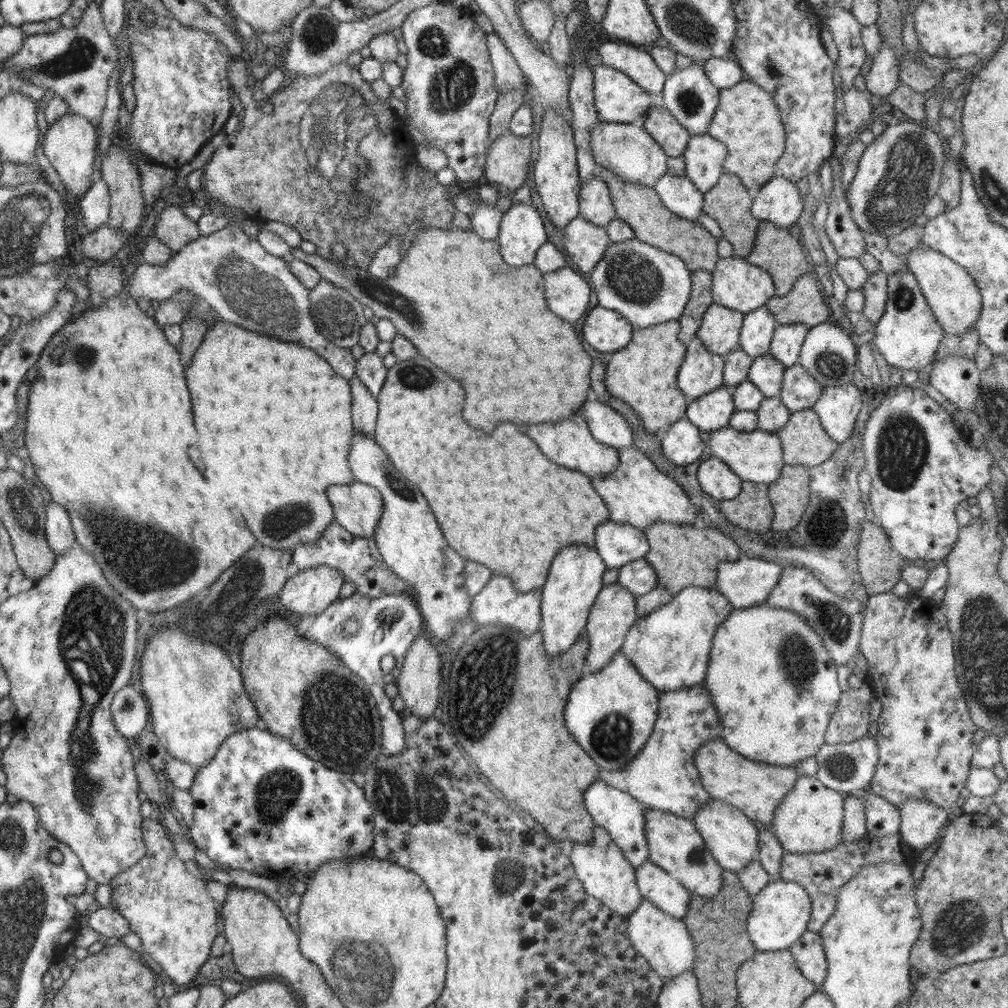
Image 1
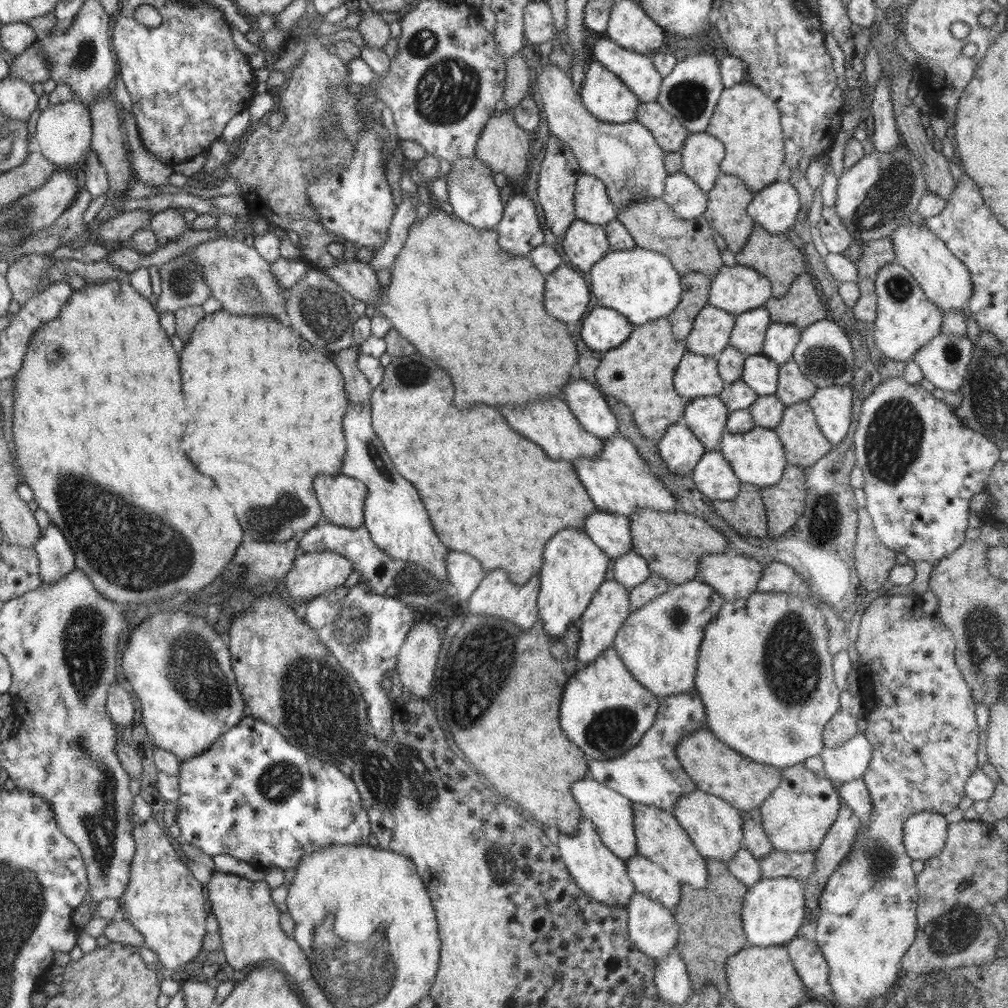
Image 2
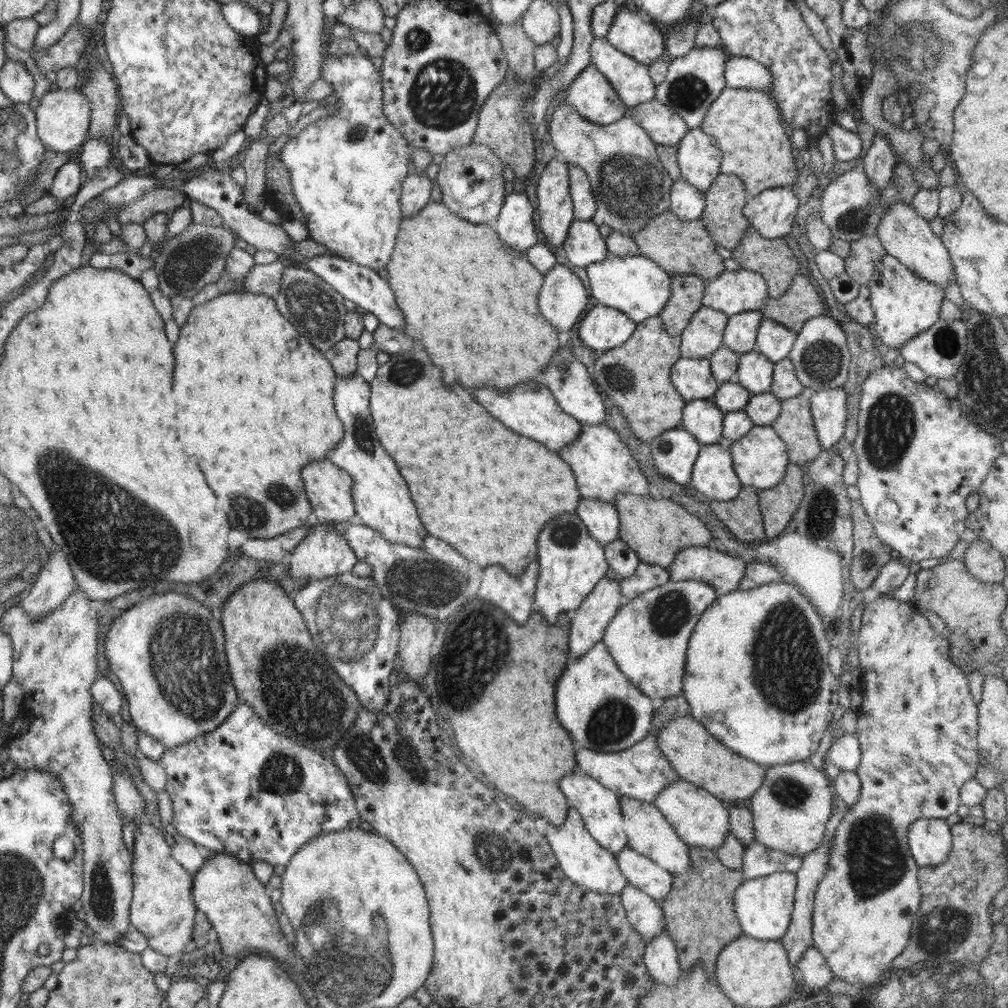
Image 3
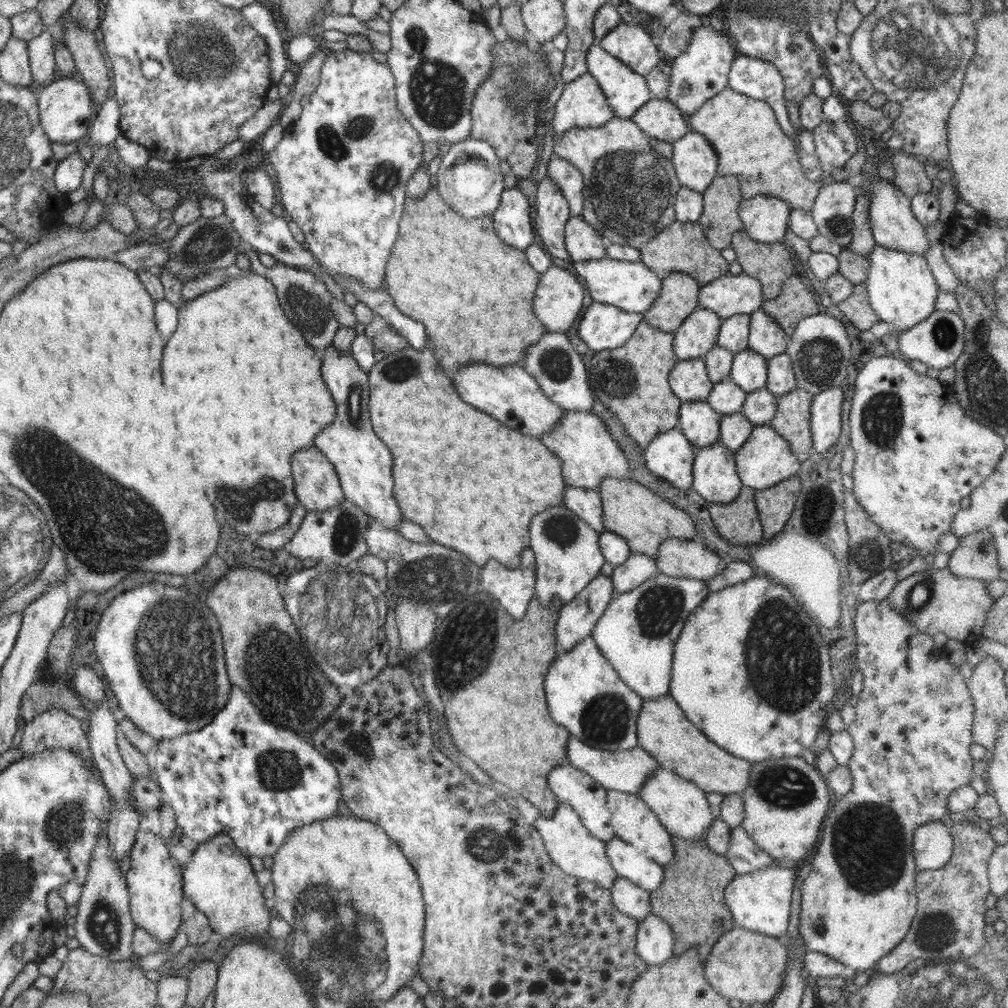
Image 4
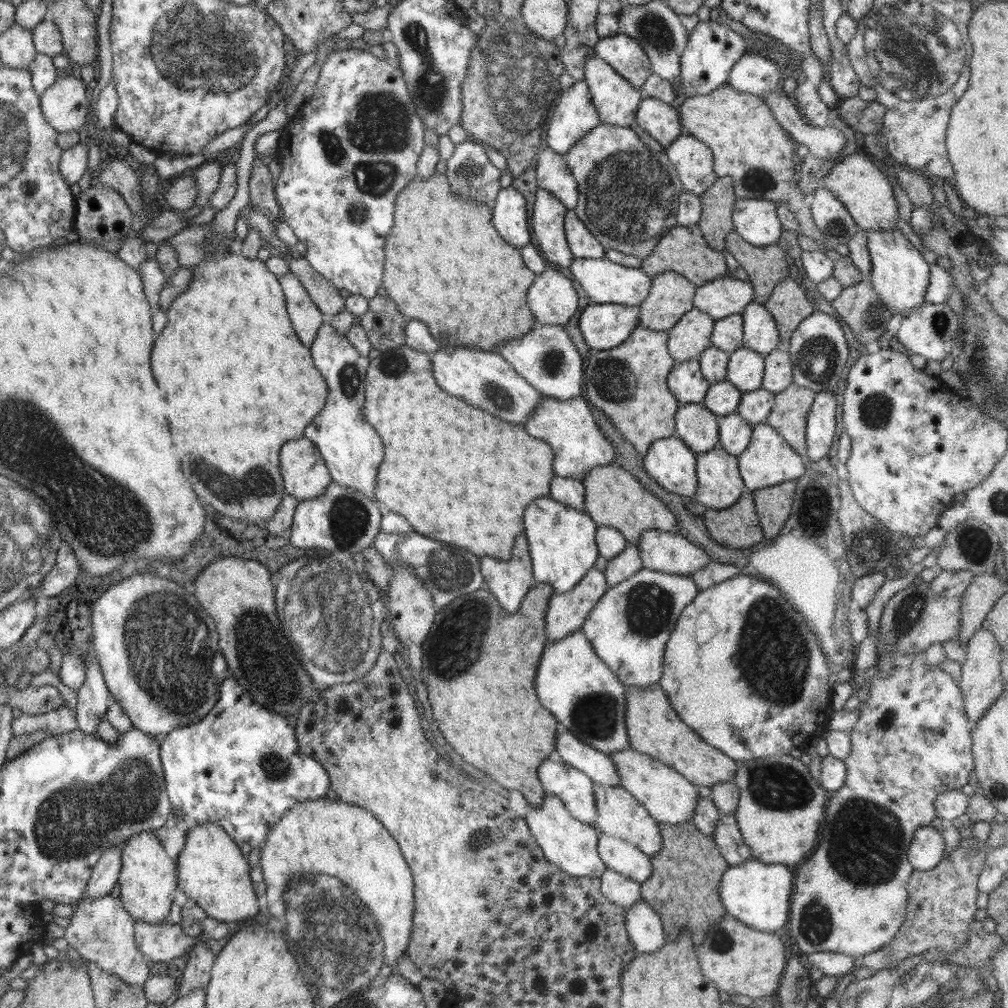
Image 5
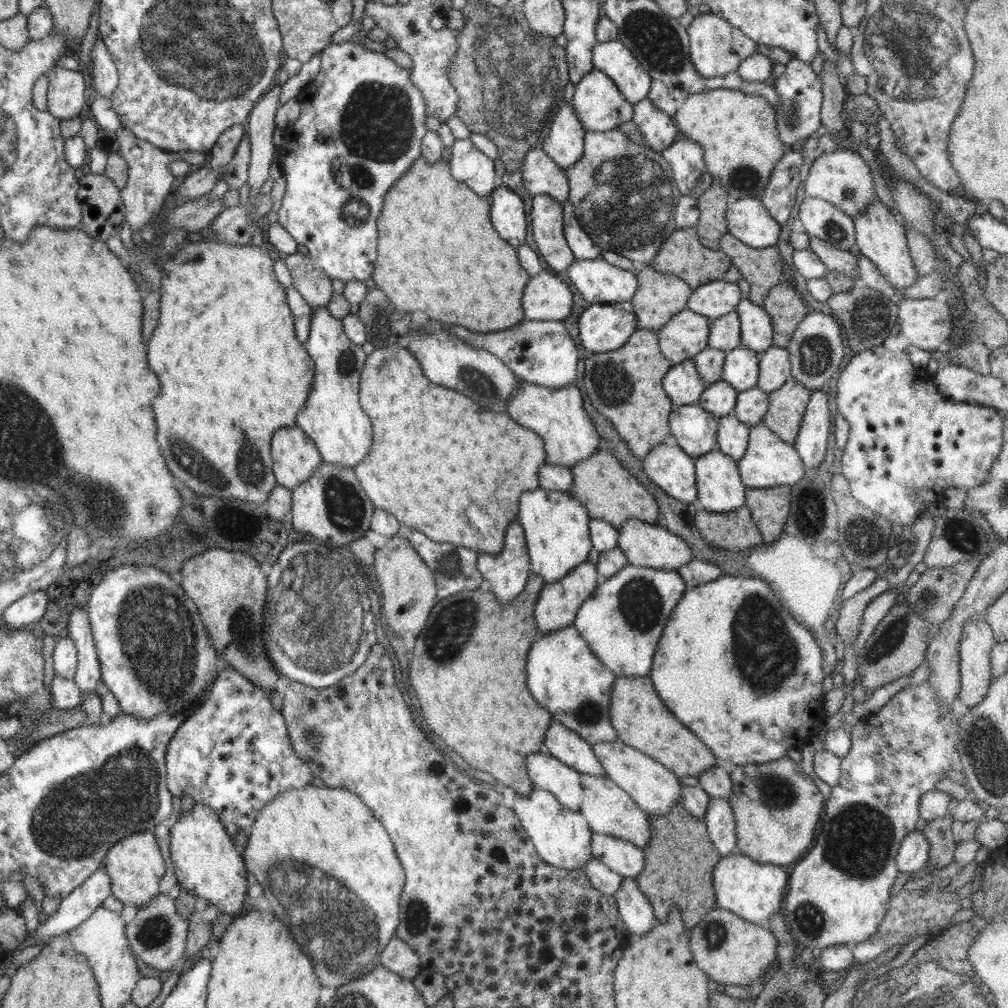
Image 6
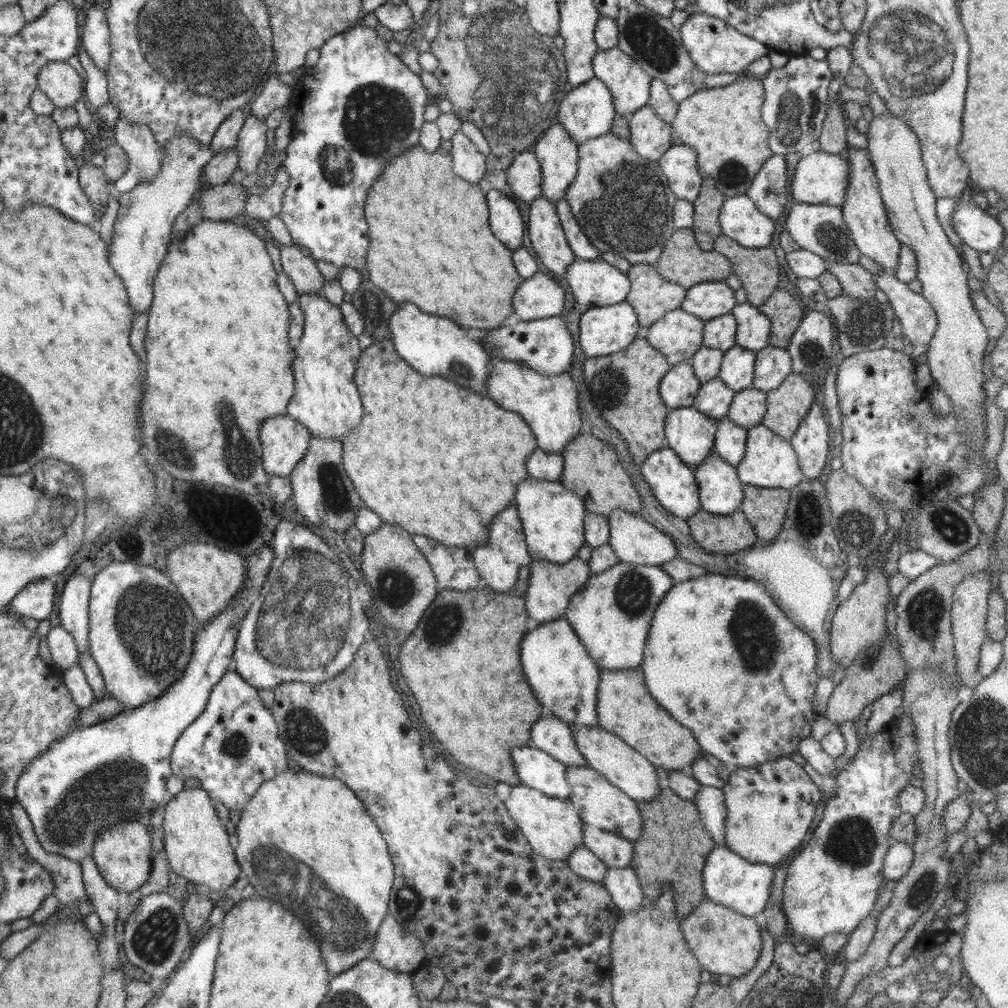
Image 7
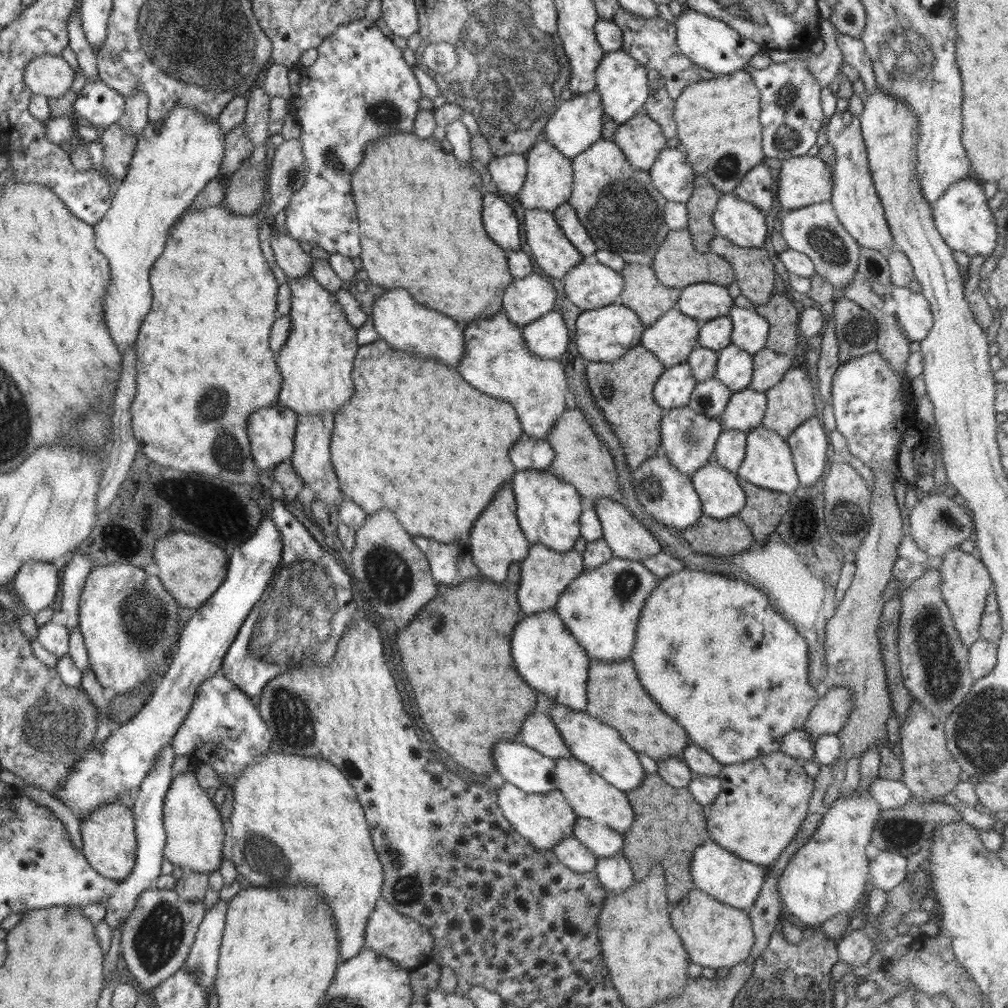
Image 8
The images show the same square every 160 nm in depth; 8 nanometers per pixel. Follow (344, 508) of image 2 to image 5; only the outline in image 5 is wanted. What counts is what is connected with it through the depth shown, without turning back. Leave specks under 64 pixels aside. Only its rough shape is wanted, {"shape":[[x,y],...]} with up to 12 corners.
{"shape":[[306,437],[284,442],[279,461],[285,491],[299,501],[333,481]]}

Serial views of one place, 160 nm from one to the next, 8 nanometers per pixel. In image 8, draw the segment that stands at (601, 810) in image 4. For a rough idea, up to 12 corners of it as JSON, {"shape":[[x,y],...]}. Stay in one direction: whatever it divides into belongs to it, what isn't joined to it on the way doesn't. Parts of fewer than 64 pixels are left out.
{"shape":[[518,742],[493,748],[497,771],[528,793],[557,788],[555,759]]}

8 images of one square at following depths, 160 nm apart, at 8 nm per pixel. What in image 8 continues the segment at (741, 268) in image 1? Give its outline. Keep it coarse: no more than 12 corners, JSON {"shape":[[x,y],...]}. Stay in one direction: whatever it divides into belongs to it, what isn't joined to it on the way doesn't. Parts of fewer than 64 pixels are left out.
{"shape":[[685,286],[676,304],[700,323],[728,315],[726,286]]}

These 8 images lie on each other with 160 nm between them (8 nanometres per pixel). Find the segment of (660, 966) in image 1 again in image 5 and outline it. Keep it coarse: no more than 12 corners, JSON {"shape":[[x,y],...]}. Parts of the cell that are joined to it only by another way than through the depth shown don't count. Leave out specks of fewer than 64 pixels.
{"shape":[[612,869],[600,879],[602,894],[629,909],[642,901],[641,883]]}

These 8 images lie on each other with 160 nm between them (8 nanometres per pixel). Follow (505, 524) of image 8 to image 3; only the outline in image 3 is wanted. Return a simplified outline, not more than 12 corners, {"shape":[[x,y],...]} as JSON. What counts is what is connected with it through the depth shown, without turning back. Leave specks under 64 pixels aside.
{"shape":[[539,562],[515,577],[484,569],[478,600],[523,625],[534,611]]}

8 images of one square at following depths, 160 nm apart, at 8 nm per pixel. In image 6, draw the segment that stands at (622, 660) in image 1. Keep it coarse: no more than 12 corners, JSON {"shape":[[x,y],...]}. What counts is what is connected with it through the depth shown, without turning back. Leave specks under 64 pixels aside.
{"shape":[[573,624],[541,634],[528,690],[591,745],[618,739],[617,675]]}

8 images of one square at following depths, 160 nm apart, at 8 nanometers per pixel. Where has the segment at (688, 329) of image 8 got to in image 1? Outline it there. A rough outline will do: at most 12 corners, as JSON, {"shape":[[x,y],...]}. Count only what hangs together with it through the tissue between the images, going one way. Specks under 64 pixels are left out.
{"shape":[[712,303],[697,337],[725,358],[738,348],[742,312]]}

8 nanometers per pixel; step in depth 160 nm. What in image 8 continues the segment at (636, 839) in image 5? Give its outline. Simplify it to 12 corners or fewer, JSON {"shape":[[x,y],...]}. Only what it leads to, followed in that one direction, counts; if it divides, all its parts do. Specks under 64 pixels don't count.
{"shape":[[574,757],[555,759],[557,789],[578,817],[621,835],[626,792]]}

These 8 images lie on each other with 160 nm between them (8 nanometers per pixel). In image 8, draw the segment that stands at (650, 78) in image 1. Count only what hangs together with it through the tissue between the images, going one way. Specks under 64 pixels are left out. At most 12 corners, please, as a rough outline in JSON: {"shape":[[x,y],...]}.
{"shape":[[598,91],[558,106],[541,139],[572,160],[602,138]]}

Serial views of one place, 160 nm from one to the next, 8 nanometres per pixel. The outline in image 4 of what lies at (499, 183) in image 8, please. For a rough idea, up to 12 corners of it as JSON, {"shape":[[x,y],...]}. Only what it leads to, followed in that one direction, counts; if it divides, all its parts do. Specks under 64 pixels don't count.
{"shape":[[552,155],[547,177],[562,191],[571,216],[580,217],[582,173]]}

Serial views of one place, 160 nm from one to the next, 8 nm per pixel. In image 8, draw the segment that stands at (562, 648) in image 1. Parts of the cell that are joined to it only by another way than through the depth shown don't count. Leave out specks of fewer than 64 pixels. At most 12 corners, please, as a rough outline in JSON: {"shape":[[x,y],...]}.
{"shape":[[547,470],[510,484],[528,542],[559,553],[581,536],[583,498]]}

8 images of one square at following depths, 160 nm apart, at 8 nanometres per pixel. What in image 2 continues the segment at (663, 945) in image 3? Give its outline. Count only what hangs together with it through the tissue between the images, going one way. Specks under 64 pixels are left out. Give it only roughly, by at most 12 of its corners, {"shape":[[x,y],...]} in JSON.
{"shape":[[674,951],[655,963],[662,1001],[681,1007],[695,992]]}

